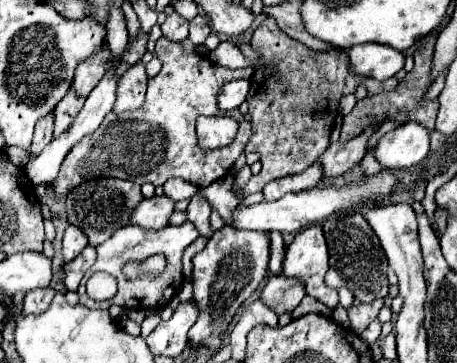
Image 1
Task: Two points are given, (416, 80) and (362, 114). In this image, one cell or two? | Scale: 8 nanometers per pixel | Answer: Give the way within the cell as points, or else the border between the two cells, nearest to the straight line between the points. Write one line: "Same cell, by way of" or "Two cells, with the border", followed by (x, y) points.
Same cell, by way of (391, 105)

